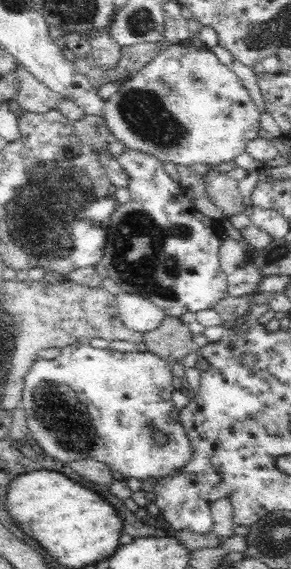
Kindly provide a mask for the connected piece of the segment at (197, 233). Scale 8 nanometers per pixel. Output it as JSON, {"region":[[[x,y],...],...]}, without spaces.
{"region":[[[126,149],[118,156],[118,162],[128,175],[130,200],[114,210],[107,230],[107,241],[103,257],[99,263],[107,268],[111,278],[121,292],[139,295],[160,307],[166,316],[181,317],[183,313],[211,309],[228,295],[227,274],[221,268],[219,245],[221,235],[220,221],[199,212],[187,198],[180,183],[175,182],[165,172],[165,166],[155,156]]]}

